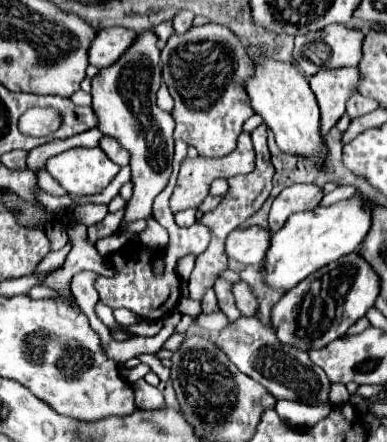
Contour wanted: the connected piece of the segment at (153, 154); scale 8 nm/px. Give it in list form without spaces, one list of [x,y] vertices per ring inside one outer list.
[[[144,31],[136,37],[130,49],[110,67],[98,71],[92,79],[92,111],[98,117],[98,129],[104,135],[118,137],[118,141],[130,151],[134,195],[126,205],[124,223],[152,217],[154,197],[168,185],[172,175],[174,155],[174,119],[156,107],[156,91],[162,83],[162,63],[158,37],[152,31]]]

